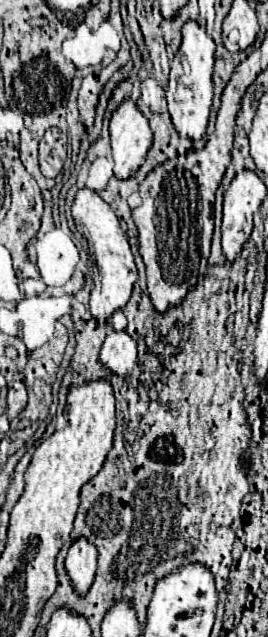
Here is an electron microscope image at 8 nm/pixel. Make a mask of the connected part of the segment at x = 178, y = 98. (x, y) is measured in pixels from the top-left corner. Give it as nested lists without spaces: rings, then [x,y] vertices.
[[[188,20],[182,28],[182,46],[174,54],[170,68],[170,84],[166,100],[172,122],[180,136],[198,140],[206,132],[210,106],[212,106],[212,68],[214,68],[214,40],[196,20]]]

